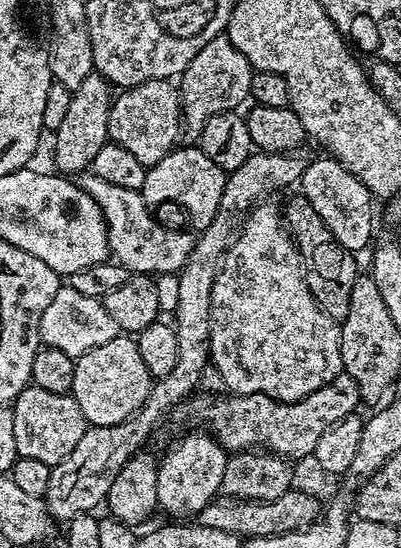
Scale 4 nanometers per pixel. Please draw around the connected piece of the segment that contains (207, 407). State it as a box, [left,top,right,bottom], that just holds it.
[190,371,361,462]

